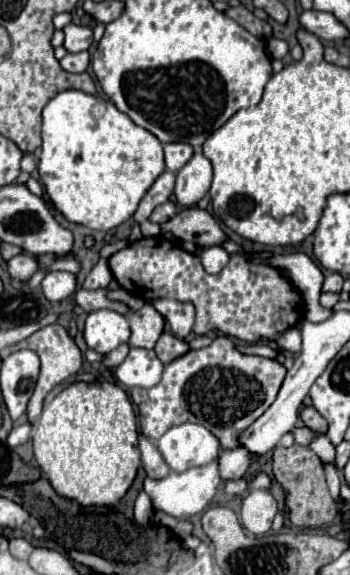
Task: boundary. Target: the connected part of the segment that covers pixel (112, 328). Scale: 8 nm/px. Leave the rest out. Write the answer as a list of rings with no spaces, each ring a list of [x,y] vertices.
[[[95,310],[85,320],[85,342],[91,350],[109,354],[117,346],[129,342],[131,330],[127,316],[113,310]]]

